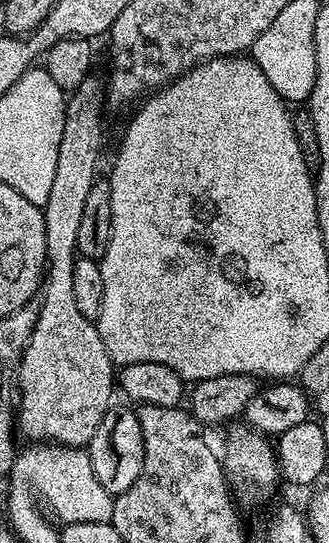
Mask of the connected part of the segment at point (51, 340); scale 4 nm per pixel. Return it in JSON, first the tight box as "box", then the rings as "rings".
{"box":[18,76,114,448],"rings":[[[90,76],[78,84],[78,88],[71,91],[64,108],[64,127],[62,128],[62,140],[58,144],[58,165],[54,168],[54,181],[50,184],[50,196],[46,204],[42,207],[44,211],[44,223],[46,224],[46,260],[44,261],[44,276],[42,279],[42,289],[39,291],[40,315],[38,324],[32,330],[32,335],[28,341],[28,347],[24,350],[24,355],[20,358],[20,369],[18,371],[18,430],[28,438],[33,438],[32,442],[36,444],[55,444],[60,447],[84,448],[87,447],[88,441],[94,436],[98,424],[102,424],[102,416],[113,405],[112,386],[114,390],[114,363],[111,356],[108,355],[106,344],[102,340],[97,323],[93,319],[82,316],[78,309],[78,304],[74,300],[74,264],[78,257],[76,245],[78,244],[78,227],[82,221],[82,211],[86,204],[86,196],[90,188],[96,182],[98,171],[96,165],[100,162],[100,149],[104,146],[104,110],[106,111],[106,90],[96,76]]]}

